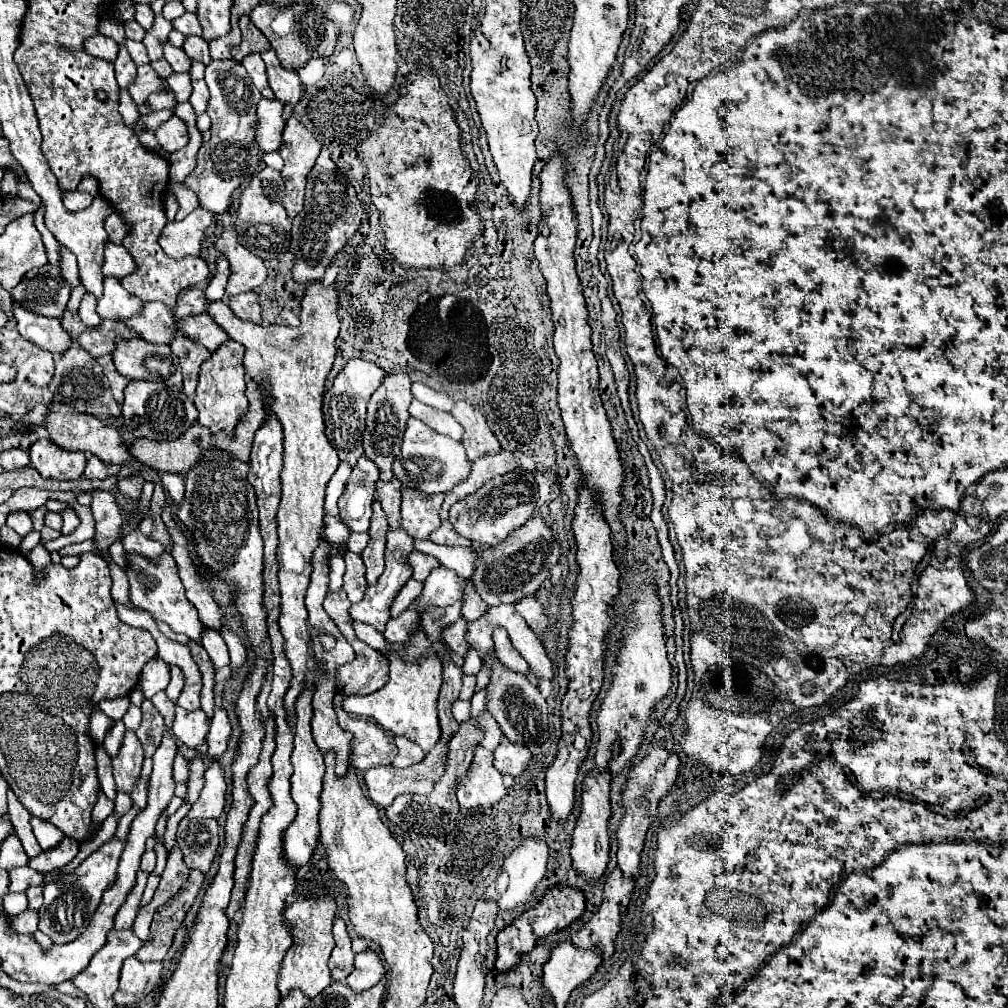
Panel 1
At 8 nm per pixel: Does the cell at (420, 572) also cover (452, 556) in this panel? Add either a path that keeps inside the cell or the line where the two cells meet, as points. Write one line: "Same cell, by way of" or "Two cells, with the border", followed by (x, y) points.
Two cells, with the border (414, 550), (420, 551), (421, 553), (427, 555), (432, 555), (433, 557), (435, 557), (435, 559), (437, 559), (437, 561), (439, 561), (441, 565)

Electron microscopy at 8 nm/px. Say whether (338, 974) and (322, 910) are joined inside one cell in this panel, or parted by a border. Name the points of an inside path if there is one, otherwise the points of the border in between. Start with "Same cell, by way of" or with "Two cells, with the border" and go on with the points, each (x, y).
Two cells, with the border (333, 981), (328, 966), (328, 960), (330, 959), (332, 950), (334, 949), (334, 937), (332, 928), (337, 917)

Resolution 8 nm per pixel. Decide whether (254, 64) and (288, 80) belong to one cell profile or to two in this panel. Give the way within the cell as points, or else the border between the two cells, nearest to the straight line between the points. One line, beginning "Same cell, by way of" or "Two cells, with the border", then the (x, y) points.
Two cells, with the border (261, 54), (261, 57), (263, 58), (263, 61), (266, 65), (268, 82), (271, 86), (272, 92), (275, 94), (275, 98)

